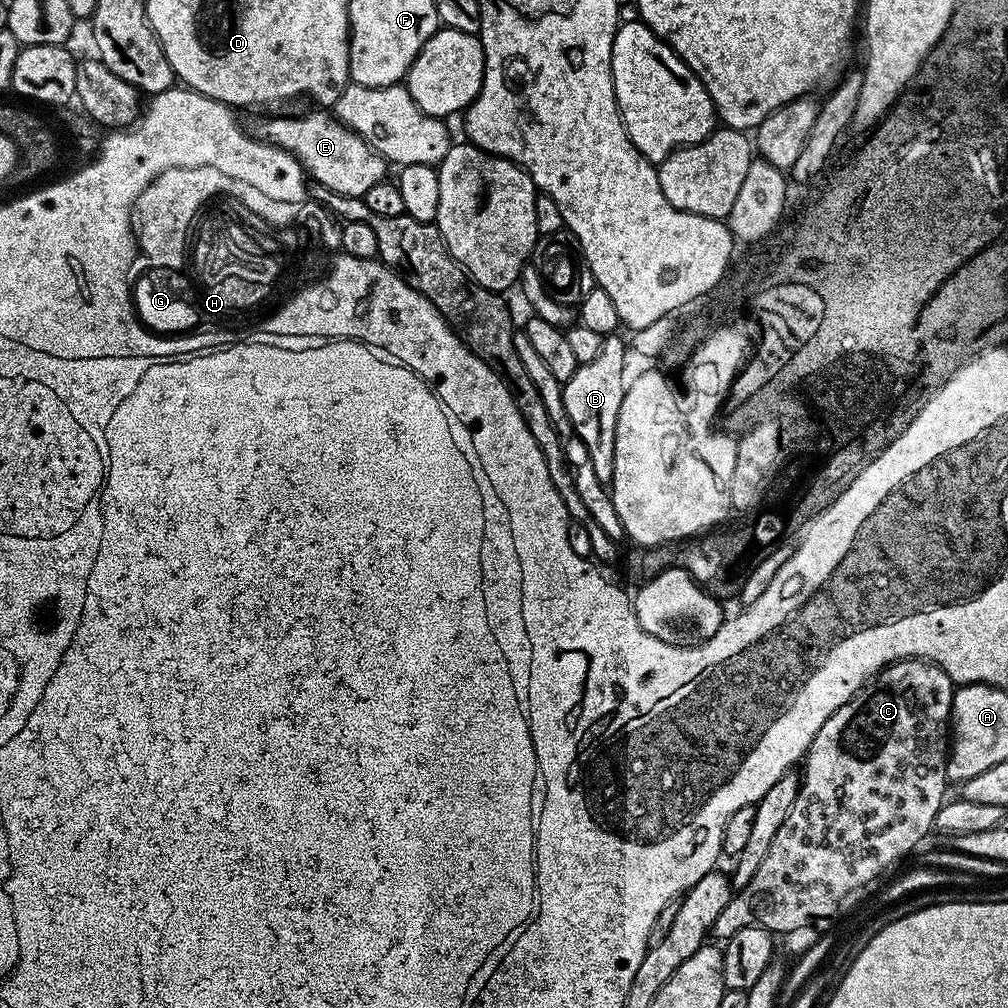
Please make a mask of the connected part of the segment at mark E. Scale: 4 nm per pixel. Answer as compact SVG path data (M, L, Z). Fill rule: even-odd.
M316 110L309 116L276 116L264 128L263 139L275 148L286 150L297 160L315 183L338 194L364 197L370 186L378 186L390 171L390 165L356 132L340 123L335 115Z

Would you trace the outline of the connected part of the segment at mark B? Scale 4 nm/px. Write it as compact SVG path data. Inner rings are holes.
M613 334L604 337L602 350L598 358L577 366L574 374L564 385L564 405L568 420L572 423L572 432L586 446L586 454L590 466L594 466L594 474L598 474L600 481L605 486L611 485L614 474L614 438L616 437L616 427L618 426L618 410L622 410L622 398L626 387L626 376L624 380L624 348L626 352L626 340L620 334Z

